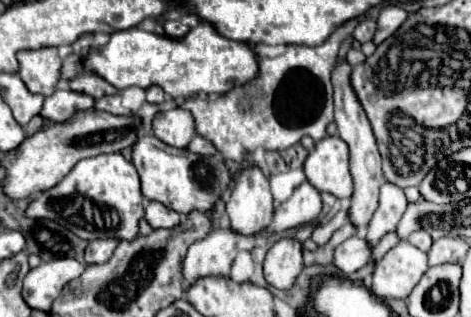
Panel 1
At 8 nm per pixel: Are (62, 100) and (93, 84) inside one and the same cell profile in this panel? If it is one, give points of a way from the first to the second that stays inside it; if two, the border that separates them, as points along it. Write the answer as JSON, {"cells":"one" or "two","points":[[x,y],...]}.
{"cells":"two","points":[[67,87],[69,87],[70,90],[76,91],[77,93],[85,93],[85,95],[94,97],[96,100]]}

